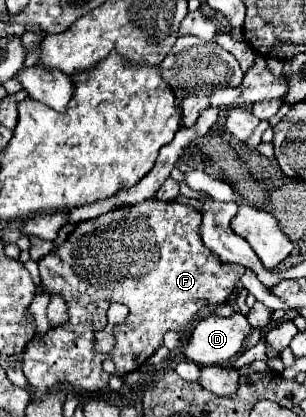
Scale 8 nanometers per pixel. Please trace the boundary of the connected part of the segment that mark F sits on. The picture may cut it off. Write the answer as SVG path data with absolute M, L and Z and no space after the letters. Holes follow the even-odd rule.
M145 200L133 206L121 206L117 210L101 214L99 218L79 222L59 248L51 250L39 260L39 274L43 286L45 290L49 290L49 294L61 294L65 298L69 308L69 320L65 326L51 328L43 336L33 338L23 352L23 374L29 382L31 400L37 400L43 394L51 392L59 382L69 382L71 386L87 392L105 390L111 374L103 370L103 360L113 360L115 374L119 376L135 372L141 368L141 364L147 362L147 358L153 356L155 350L163 346L165 332L185 332L185 328L191 324L193 316L201 308L223 304L229 298L245 268L215 258L215 254L211 254L211 250L207 250L201 242L199 222L201 212L193 206L183 206L175 200ZM111 302L127 304L129 316L123 324L113 326L113 350L107 354L97 354L95 332L107 326L107 308Z

